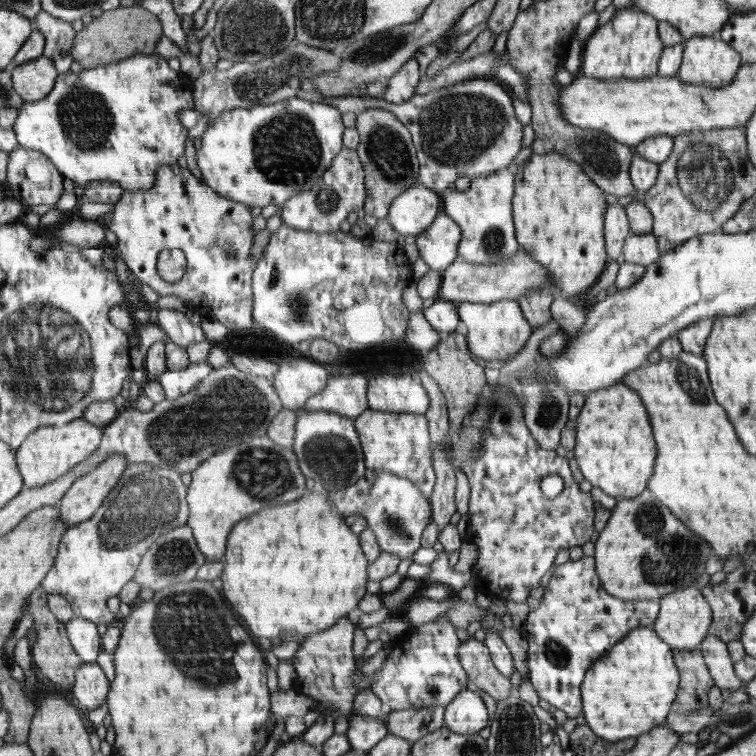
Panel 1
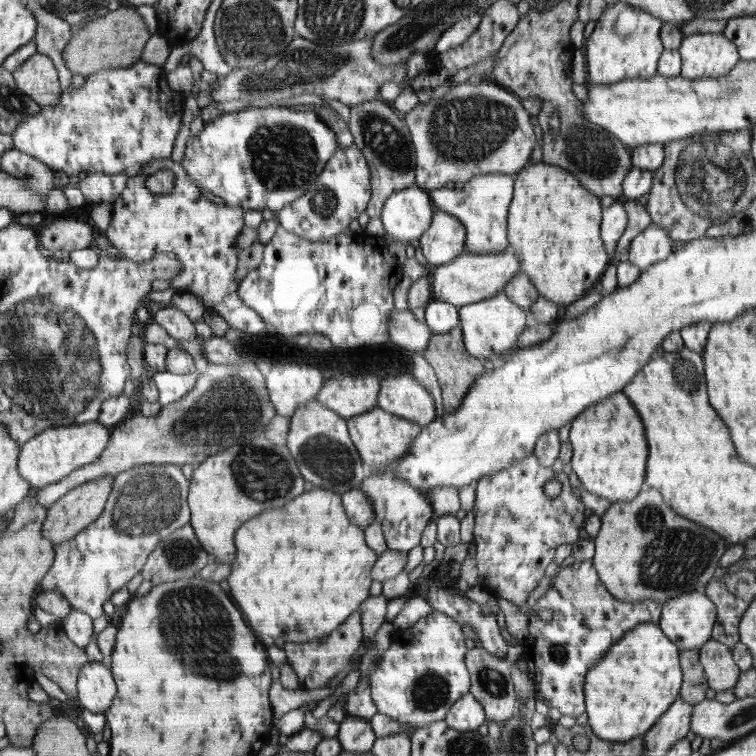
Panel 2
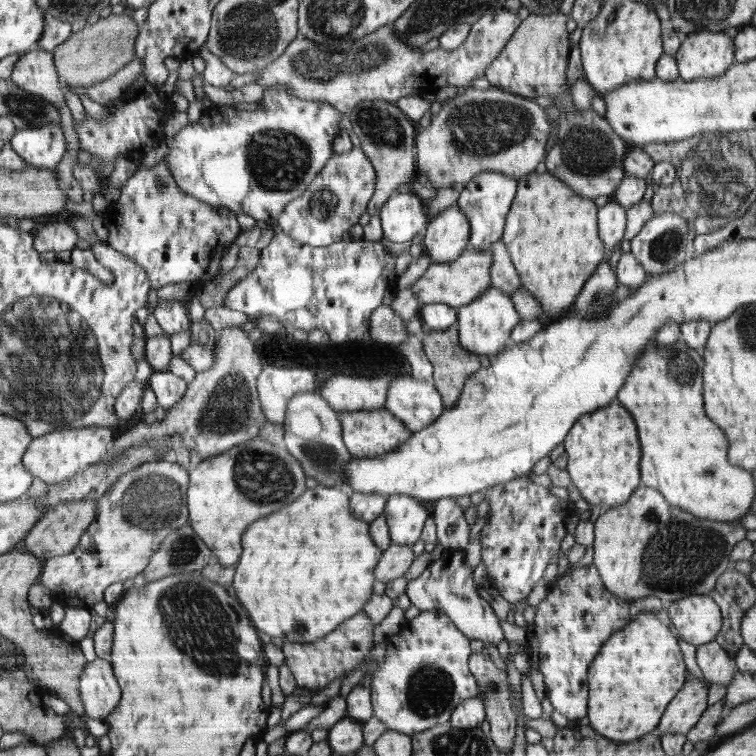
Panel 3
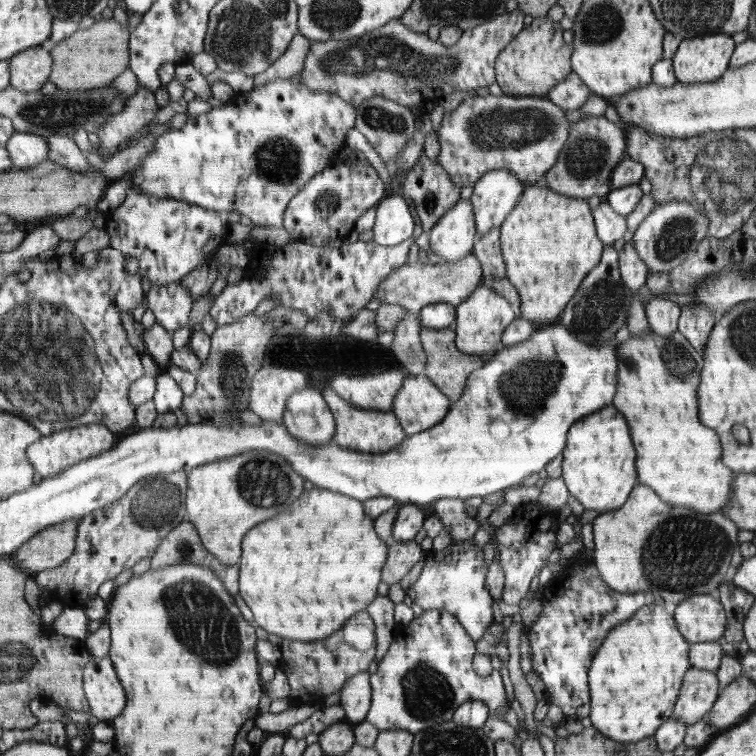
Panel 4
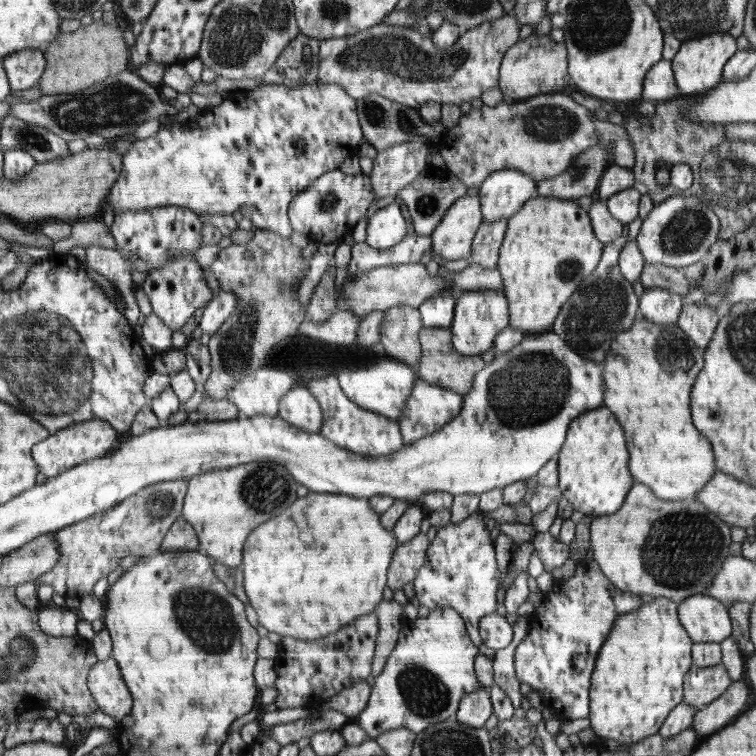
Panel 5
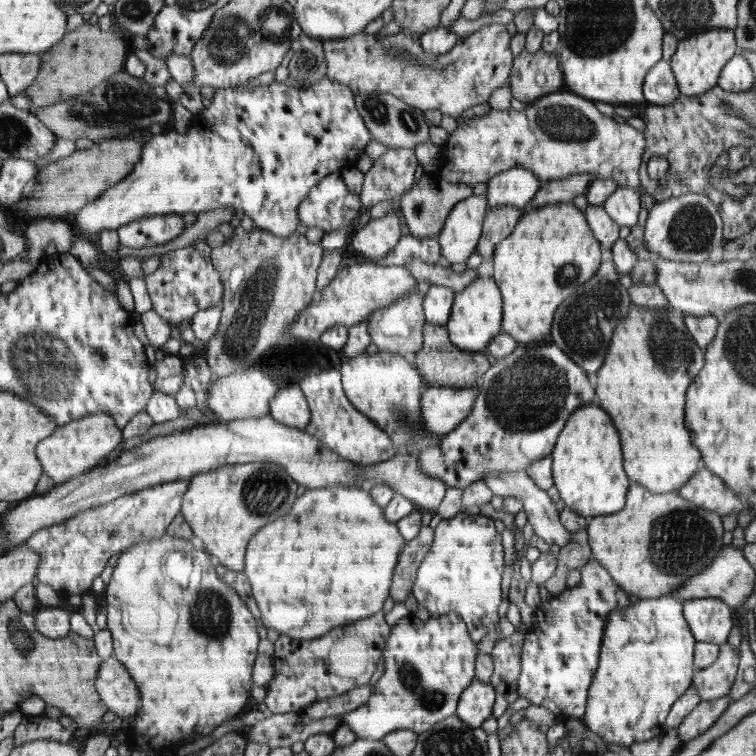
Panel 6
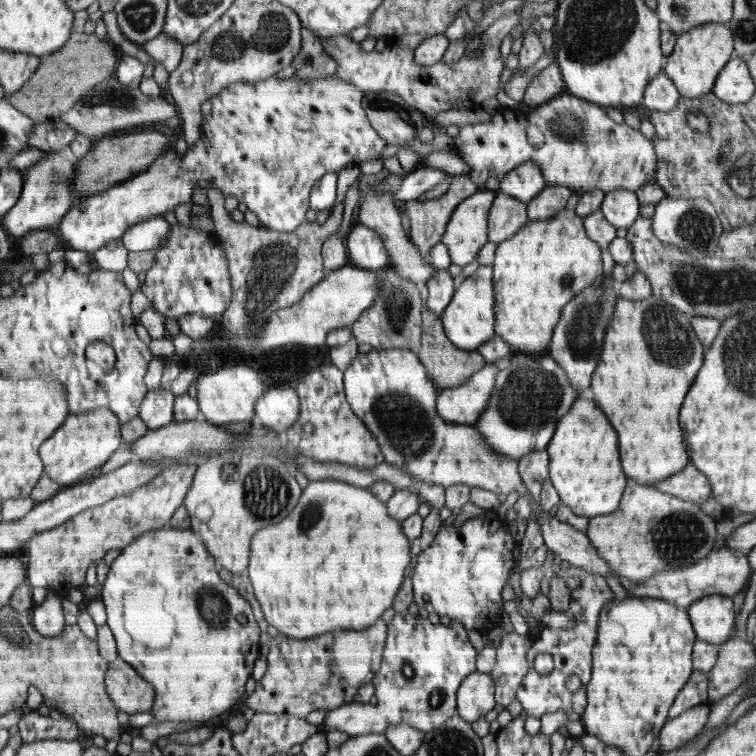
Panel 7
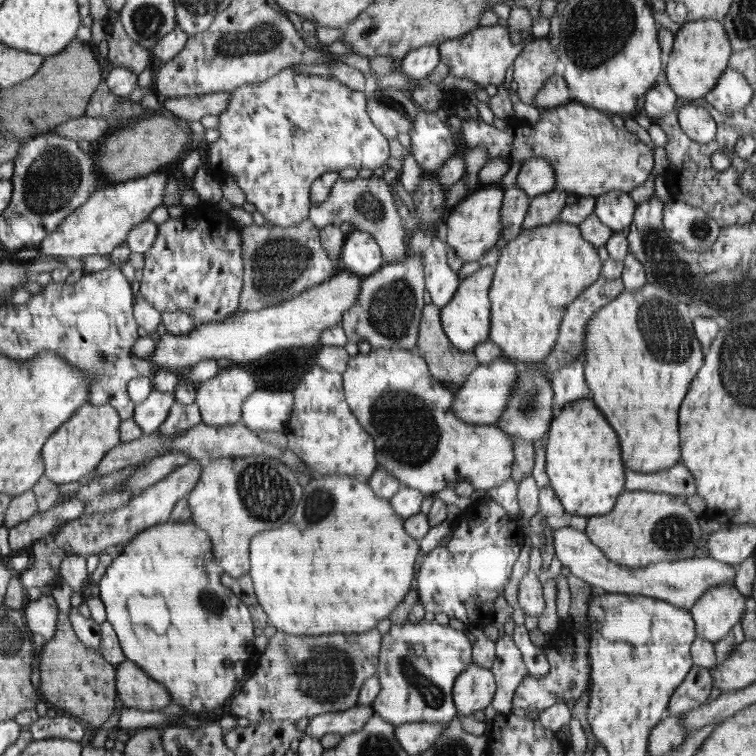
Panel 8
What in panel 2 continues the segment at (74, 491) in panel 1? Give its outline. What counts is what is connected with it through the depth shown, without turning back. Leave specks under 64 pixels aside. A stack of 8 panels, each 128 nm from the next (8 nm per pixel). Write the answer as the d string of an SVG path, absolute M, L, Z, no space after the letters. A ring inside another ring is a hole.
M110 475L100 477L96 481L90 481L84 485L80 485L76 489L69 490L61 500L54 502L50 508L47 508L48 516L45 518L42 534L47 539L50 539L54 546L77 536L88 525L92 525L104 512L106 501L113 490L113 482L114 477Z

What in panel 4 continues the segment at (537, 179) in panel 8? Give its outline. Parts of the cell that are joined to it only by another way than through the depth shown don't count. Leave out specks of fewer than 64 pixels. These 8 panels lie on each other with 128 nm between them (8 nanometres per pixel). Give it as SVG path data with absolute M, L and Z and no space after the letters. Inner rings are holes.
M496 170L486 173L474 186L474 191L470 196L473 203L478 222L478 234L484 237L490 230L500 228L504 224L506 217L513 212L525 192L525 182L518 179L516 175L508 170Z

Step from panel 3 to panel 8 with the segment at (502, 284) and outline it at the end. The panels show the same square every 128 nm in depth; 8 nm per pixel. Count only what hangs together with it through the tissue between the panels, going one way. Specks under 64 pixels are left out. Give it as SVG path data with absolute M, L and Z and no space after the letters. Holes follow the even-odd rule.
M516 184L505 188L505 200L502 204L501 214L505 224L504 240L515 240L522 230L522 222L529 209L531 199L524 190Z

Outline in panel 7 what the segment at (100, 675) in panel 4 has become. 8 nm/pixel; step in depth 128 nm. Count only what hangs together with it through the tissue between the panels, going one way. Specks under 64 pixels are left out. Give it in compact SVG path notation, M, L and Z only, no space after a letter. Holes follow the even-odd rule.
M120 658L109 665L105 686L113 702L128 715L152 709L154 688L148 682L144 682L144 678L134 670L134 667Z

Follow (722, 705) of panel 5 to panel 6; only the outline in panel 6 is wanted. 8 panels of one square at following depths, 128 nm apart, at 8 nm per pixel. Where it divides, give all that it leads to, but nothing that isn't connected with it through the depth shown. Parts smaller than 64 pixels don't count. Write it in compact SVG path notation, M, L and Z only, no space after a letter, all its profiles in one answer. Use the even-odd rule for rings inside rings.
M729 694L711 701L700 701L694 710L687 714L682 725L676 729L678 737L685 743L708 731L718 721L722 712L726 710L726 706L730 706L732 702Z

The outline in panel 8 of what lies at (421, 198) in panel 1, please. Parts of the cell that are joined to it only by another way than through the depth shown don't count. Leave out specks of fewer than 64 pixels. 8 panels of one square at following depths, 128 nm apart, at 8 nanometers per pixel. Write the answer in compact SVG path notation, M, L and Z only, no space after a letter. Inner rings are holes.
M354 229L347 234L342 253L344 268L360 277L367 277L376 273L384 264L380 252L380 244L373 238L373 234Z

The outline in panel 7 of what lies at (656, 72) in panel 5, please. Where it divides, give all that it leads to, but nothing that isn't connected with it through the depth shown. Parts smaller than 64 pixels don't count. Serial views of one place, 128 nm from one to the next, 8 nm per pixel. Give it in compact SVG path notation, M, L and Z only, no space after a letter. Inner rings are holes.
M664 70L646 85L642 104L652 111L669 112L678 105L681 94Z

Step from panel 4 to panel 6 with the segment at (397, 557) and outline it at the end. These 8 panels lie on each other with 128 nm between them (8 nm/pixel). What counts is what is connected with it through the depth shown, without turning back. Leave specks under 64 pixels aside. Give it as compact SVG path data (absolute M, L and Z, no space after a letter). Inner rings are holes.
M425 521L418 536L412 541L407 541L405 548L402 549L391 586L391 594L395 603L405 602L408 594L413 591L417 581L417 570L426 553L432 548L435 536L435 529Z

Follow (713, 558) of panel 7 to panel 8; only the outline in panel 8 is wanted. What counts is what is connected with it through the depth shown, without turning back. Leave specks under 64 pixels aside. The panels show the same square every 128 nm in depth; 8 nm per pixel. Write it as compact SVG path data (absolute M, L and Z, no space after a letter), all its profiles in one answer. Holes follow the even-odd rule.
M573 527L556 529L552 534L556 558L570 569L574 576L588 582L594 589L604 593L641 595L661 599L682 609L691 609L707 591L724 583L735 581L736 566L720 562L712 557L687 558L676 561L662 561L640 569L630 570L612 562L586 535Z

